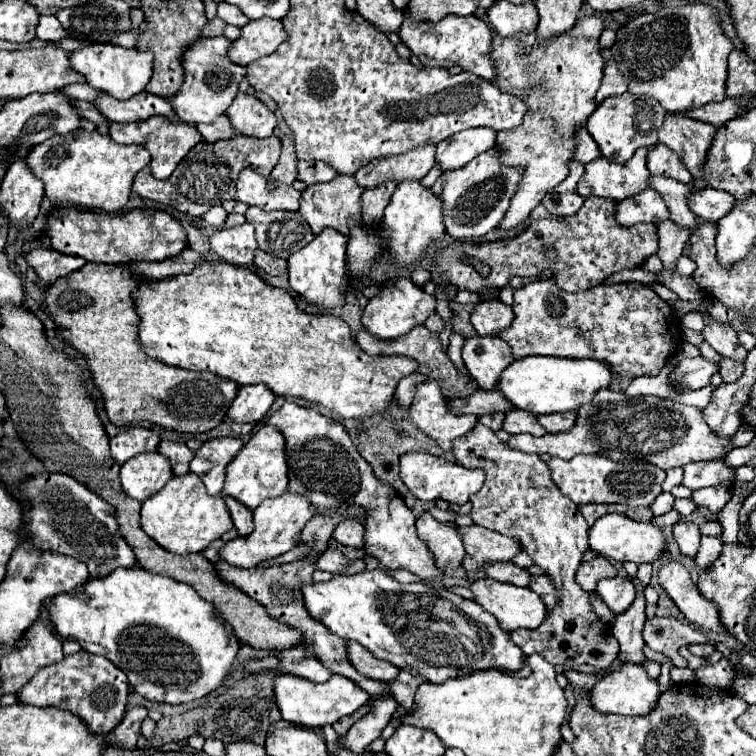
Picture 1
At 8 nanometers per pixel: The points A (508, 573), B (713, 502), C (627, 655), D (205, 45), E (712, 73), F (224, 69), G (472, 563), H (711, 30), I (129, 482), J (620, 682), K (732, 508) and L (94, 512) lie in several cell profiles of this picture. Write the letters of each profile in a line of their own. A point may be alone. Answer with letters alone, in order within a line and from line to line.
A
B
C
D F
E H
G
I
J
K
L

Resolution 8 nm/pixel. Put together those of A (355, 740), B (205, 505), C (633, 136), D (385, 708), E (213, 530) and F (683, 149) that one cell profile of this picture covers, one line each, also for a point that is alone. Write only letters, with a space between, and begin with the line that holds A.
A D
B E
C
F

